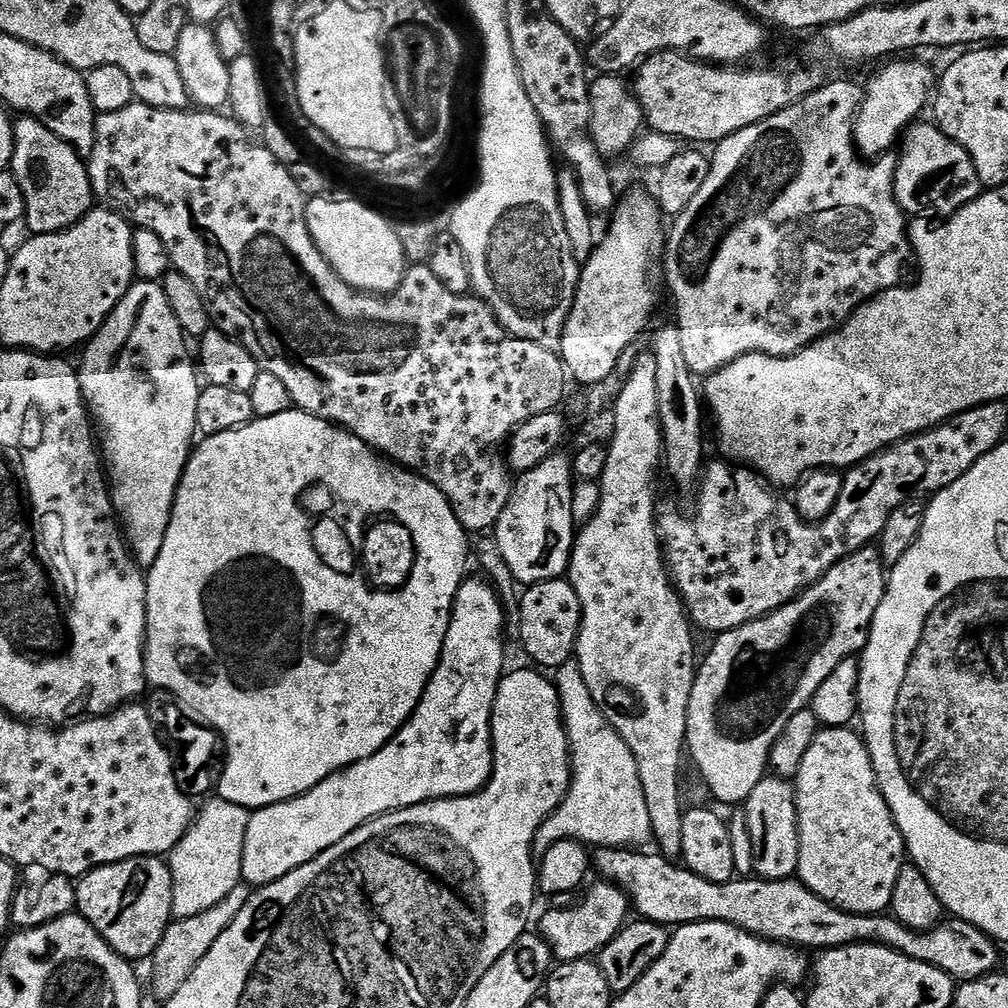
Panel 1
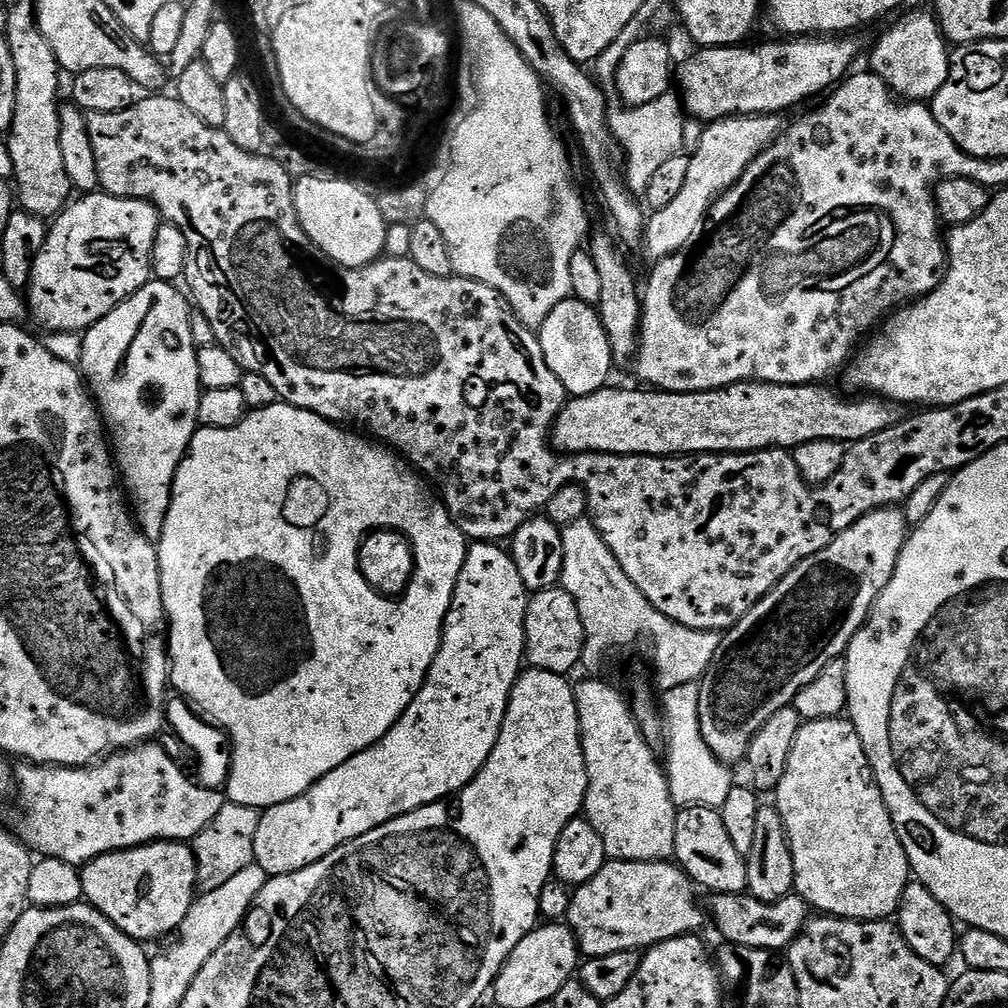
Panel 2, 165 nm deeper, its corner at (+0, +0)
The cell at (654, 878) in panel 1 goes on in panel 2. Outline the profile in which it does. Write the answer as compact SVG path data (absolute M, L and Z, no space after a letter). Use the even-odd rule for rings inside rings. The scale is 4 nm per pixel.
M718 892L711 899L712 901L706 904L711 923L712 920L716 923L717 930L725 936L723 939L727 943L750 946L767 952L779 953L781 950L787 950L800 937L800 932L808 925L810 919L807 902L795 894L778 902L762 902L743 892Z

